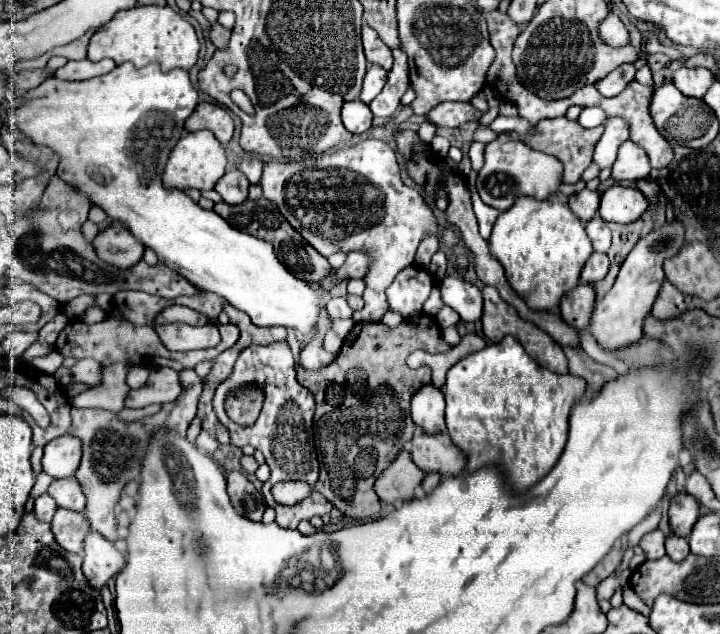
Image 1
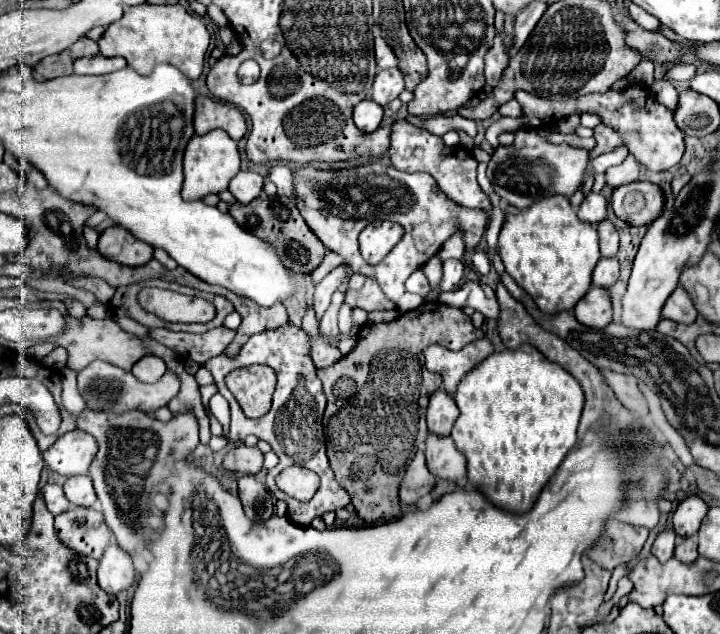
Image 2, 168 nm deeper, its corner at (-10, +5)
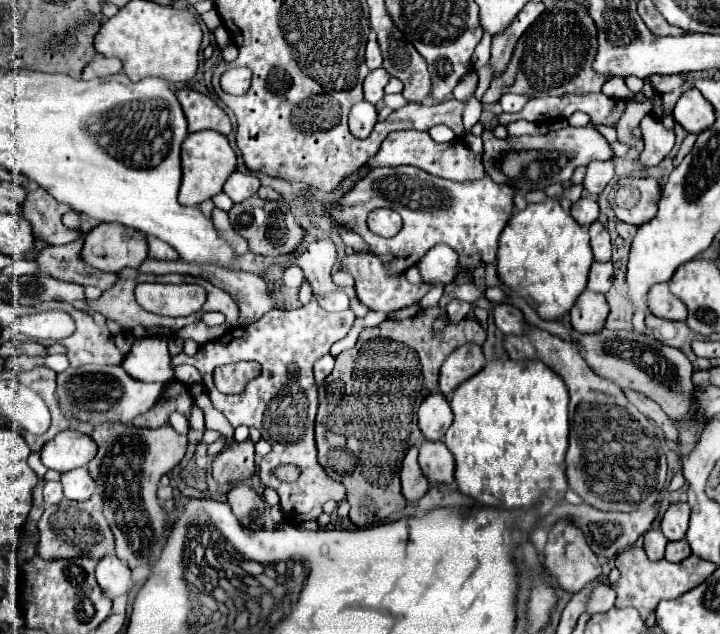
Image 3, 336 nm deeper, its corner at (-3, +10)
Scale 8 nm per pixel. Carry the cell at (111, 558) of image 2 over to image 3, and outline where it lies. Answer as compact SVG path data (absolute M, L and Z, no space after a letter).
M105 555L97 563L95 575L97 575L97 583L103 591L103 595L109 599L119 597L133 587L131 569L117 555Z

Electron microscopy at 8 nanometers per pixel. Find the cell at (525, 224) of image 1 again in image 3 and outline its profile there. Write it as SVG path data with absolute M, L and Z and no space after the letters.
M545 199L543 203L529 203L527 209L515 213L511 221L505 225L499 237L499 251L497 251L497 275L499 279L517 295L521 295L541 319L561 319L569 313L575 305L577 297L587 287L589 267L593 263L591 247L589 247L589 233L581 227L569 213L565 213L555 199Z

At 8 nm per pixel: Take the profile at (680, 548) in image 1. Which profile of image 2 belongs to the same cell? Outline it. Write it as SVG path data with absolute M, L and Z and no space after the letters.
M684 538L676 550L674 550L674 556L680 560L680 562L694 562L698 558L698 550L696 550L696 538Z

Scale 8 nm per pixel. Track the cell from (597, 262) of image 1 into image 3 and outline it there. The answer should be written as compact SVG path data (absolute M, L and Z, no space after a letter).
M595 261L595 263L591 265L587 289L605 295L605 293L611 289L611 285L613 285L613 265L611 265L611 261L607 261L607 263Z

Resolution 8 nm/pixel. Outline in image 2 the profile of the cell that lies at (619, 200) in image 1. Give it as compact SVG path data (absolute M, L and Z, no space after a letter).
M630 182L618 186L610 198L614 214L630 226L650 224L662 214L664 196L652 182Z

